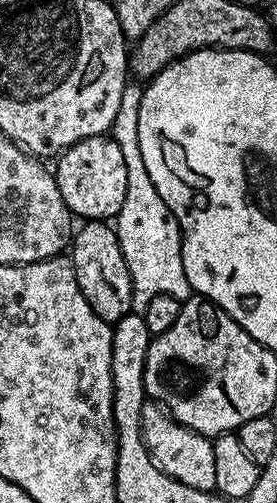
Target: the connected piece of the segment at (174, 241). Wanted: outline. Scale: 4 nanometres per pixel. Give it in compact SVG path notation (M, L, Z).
M136 85L125 86L110 136L118 148L122 148L122 160L126 160L126 200L122 200L122 208L116 213L114 229L130 272L132 309L144 315L146 304L150 304L154 296L165 294L183 300L193 293L193 288L186 280L186 268L182 264L180 225L166 200L158 196L158 188L154 188L154 180L150 180L150 172L146 172L146 163L142 160L142 148L138 142L138 110L142 104L144 86Z

